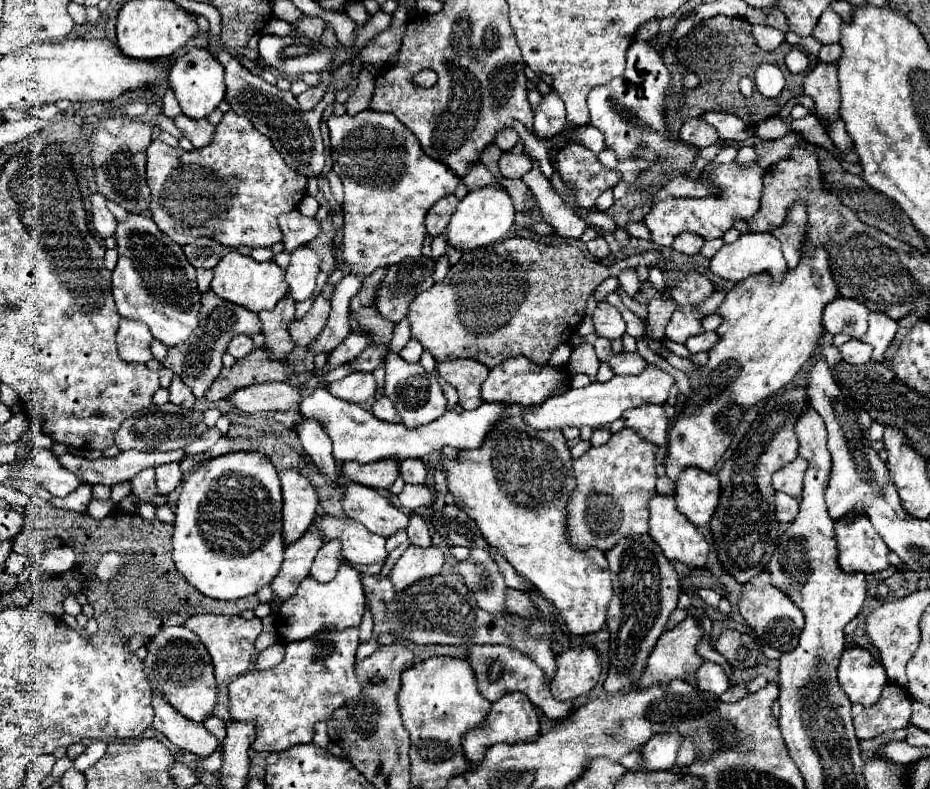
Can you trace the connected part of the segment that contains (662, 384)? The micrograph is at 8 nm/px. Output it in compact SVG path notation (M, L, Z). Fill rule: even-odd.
M649 364L643 370L643 374L613 376L609 382L603 382L603 384L593 382L579 390L569 388L561 396L547 398L547 402L543 402L539 408L531 408L531 406L521 408L521 418L527 420L529 426L535 430L553 430L553 428L563 428L563 426L605 428L617 418L621 418L621 414L627 408L635 408L641 404L665 404L673 386L675 386L675 378L671 374Z

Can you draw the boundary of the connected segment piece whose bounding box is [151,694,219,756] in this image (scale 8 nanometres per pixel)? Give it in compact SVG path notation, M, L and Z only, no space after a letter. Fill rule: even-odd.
M153 694L153 710L155 718L151 726L161 730L181 750L197 756L209 756L217 748L217 738L209 734L203 724L183 718L183 714L179 714L169 702L163 702L161 694Z

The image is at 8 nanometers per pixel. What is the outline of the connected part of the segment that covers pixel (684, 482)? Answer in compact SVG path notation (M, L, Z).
M687 468L675 484L677 508L695 524L709 526L719 502L719 478L715 474Z

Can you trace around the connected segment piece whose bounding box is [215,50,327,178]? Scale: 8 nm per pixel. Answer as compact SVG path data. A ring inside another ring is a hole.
M223 50L223 52L215 52L215 58L225 68L225 84L227 84L225 100L229 102L231 110L237 112L239 116L249 118L257 130L269 136L269 140L273 142L275 150L283 156L287 166L293 166L295 172L307 178L319 176L323 170L323 162L325 162L325 146L323 146L319 126L321 126L321 114L327 102L321 100L313 110L303 112L295 96L289 90L283 92L277 86L267 84L263 78L253 76L233 54Z

